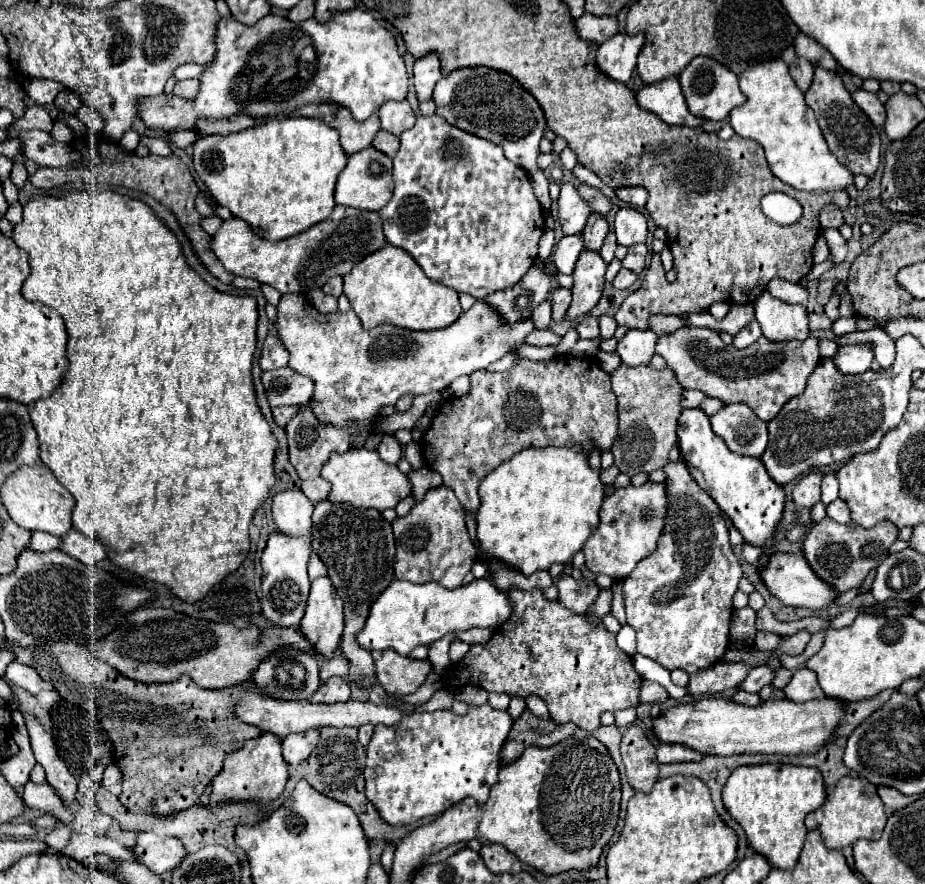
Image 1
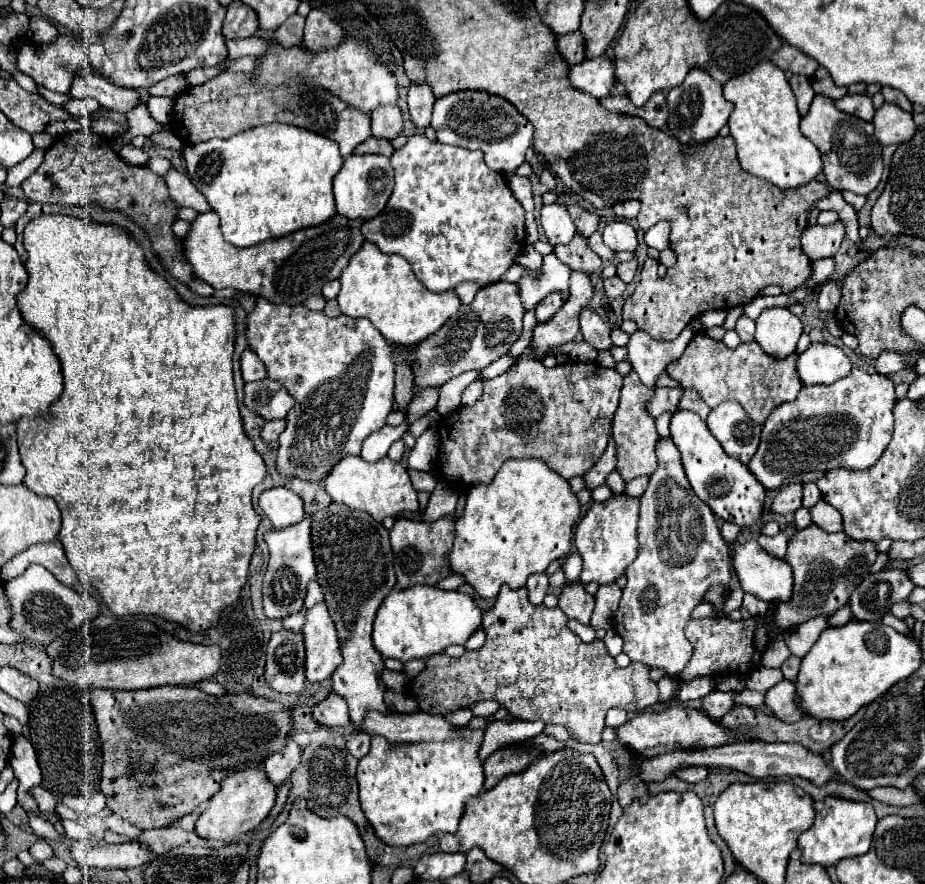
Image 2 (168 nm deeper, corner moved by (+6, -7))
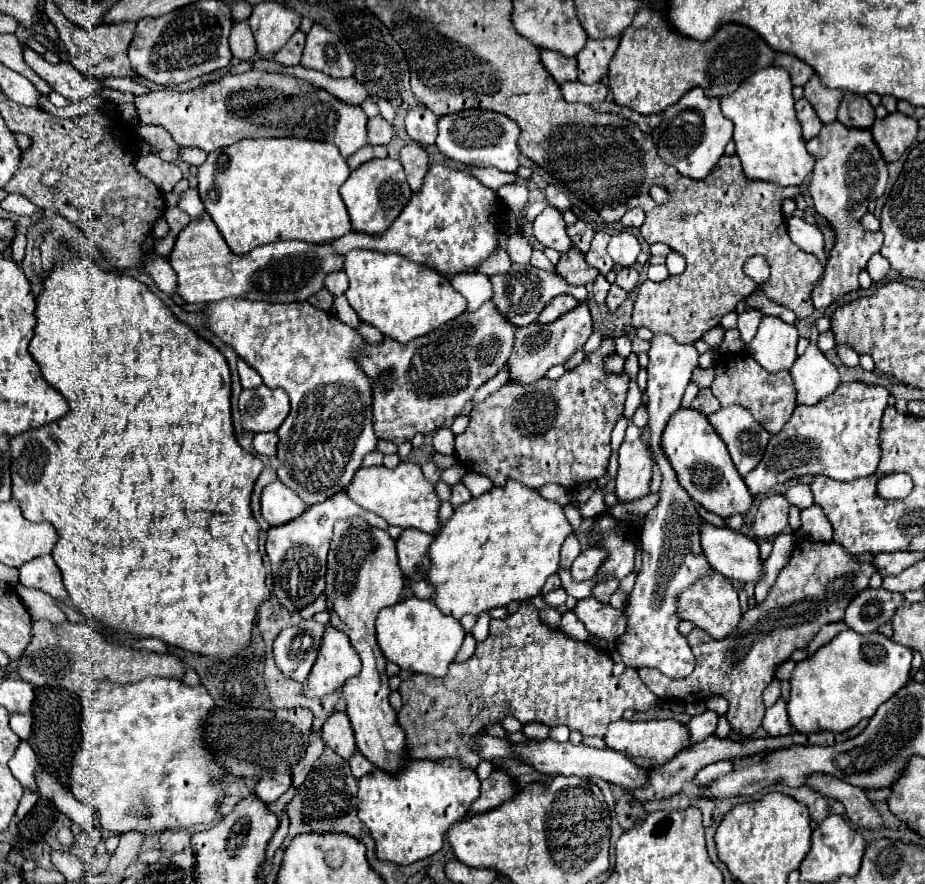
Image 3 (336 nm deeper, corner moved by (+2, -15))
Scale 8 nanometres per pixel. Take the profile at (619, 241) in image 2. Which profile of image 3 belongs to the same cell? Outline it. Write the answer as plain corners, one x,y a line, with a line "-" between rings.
622,231
622,233
612,235
612,239
608,243
608,253
616,265
632,267
636,263
638,253
640,253
640,243
632,233

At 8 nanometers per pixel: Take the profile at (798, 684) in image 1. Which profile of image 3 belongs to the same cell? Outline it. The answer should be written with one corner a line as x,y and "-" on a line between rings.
778,699
776,705
772,705
770,709
766,709
766,717
762,721
762,727
772,737
786,735
786,733
792,731
792,725
790,725
788,715
786,715
786,701
784,699

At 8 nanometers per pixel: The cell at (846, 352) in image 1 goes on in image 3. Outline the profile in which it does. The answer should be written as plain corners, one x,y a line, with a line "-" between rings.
812,343
808,345
806,353
794,361
790,375
794,379
798,405
814,405
818,399
832,395
840,385
836,367

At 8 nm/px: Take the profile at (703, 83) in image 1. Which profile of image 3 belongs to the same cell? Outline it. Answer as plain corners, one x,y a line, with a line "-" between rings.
692,89
662,113
662,123
656,129
656,135
658,157
666,165
676,167
680,175
686,175
690,179
702,179
724,155
724,147
732,139
732,121
722,115
720,99
706,97
704,91

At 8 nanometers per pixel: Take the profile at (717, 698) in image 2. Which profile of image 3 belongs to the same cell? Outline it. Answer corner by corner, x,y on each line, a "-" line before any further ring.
706,711
702,715
696,715
688,721
688,731
690,731
690,739
694,739
694,743
700,743
702,739
710,737
716,729
718,723
718,715
714,711

